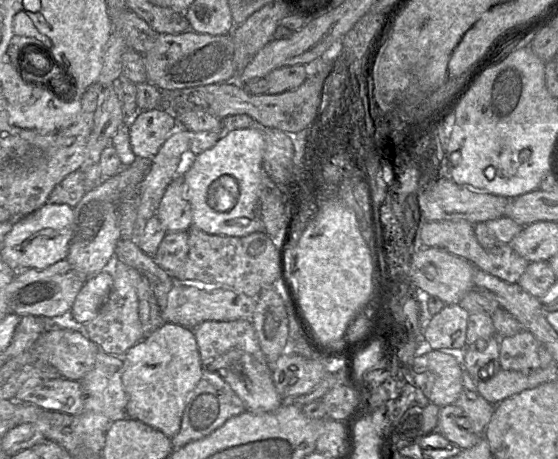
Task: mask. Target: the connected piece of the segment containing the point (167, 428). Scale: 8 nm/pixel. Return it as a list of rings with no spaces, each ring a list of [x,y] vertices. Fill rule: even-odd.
[[[163,322],[152,334],[122,356],[122,383],[128,397],[125,415],[161,431],[170,439],[179,431],[186,399],[194,390],[203,366],[193,329]]]

